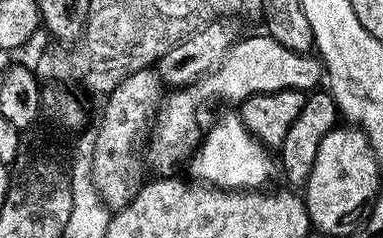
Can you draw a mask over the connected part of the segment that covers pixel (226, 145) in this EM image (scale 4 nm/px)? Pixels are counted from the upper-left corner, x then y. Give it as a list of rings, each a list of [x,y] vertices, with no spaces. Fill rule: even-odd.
[[[232,114],[232,116],[220,116],[220,117],[218,117],[217,120],[213,122],[212,129],[210,129],[209,132],[207,129],[207,131],[205,131],[203,133],[202,139],[201,139],[192,159],[190,161],[190,167],[192,167],[193,174],[196,175],[198,179],[200,179],[197,181],[203,182],[205,185],[208,185],[208,186],[219,185],[221,183],[220,176],[236,176],[235,187],[237,189],[240,189],[240,190],[260,190],[260,189],[263,189],[265,187],[265,185],[267,185],[264,183],[266,183],[267,180],[270,179],[272,176],[272,164],[273,164],[273,168],[274,168],[273,157],[271,160],[271,158],[268,156],[271,156],[269,149],[265,148],[263,144],[258,143],[255,140],[255,138],[253,138],[252,135],[249,134],[249,132],[246,130],[246,126],[243,124],[243,122],[240,121],[239,115]]]

